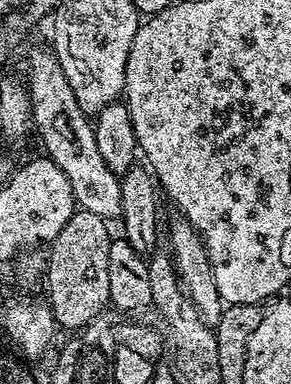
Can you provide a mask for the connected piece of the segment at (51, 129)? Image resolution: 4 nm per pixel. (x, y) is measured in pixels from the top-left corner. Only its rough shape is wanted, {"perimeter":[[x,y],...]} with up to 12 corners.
{"perimeter":[[54,49],[28,56],[33,130],[76,207],[122,219],[97,148]]}

